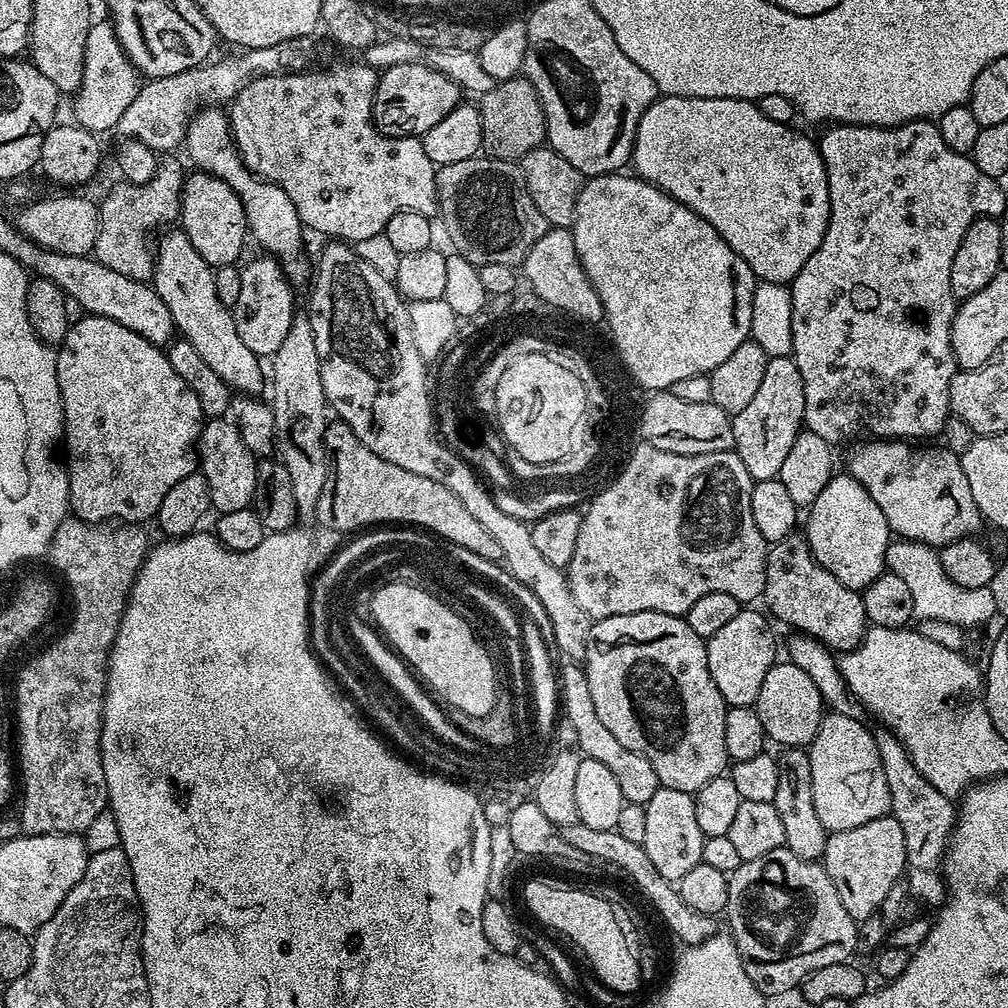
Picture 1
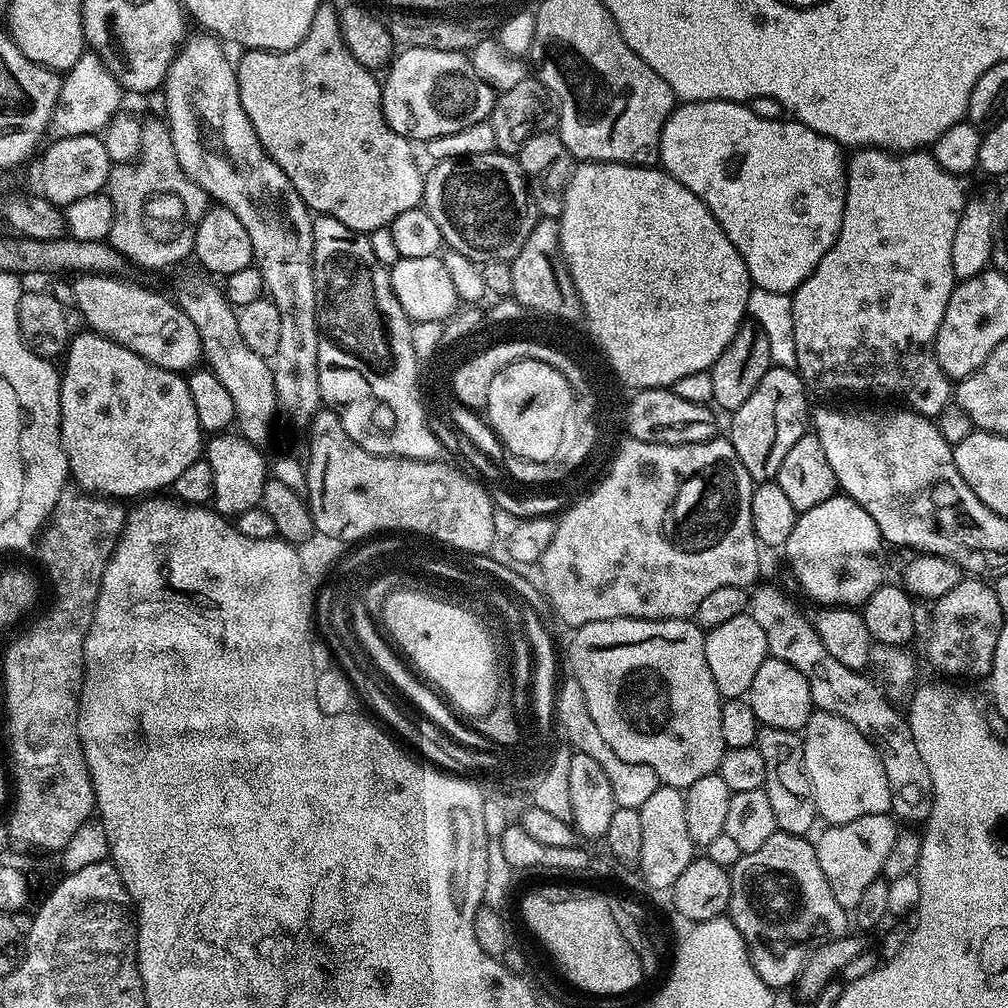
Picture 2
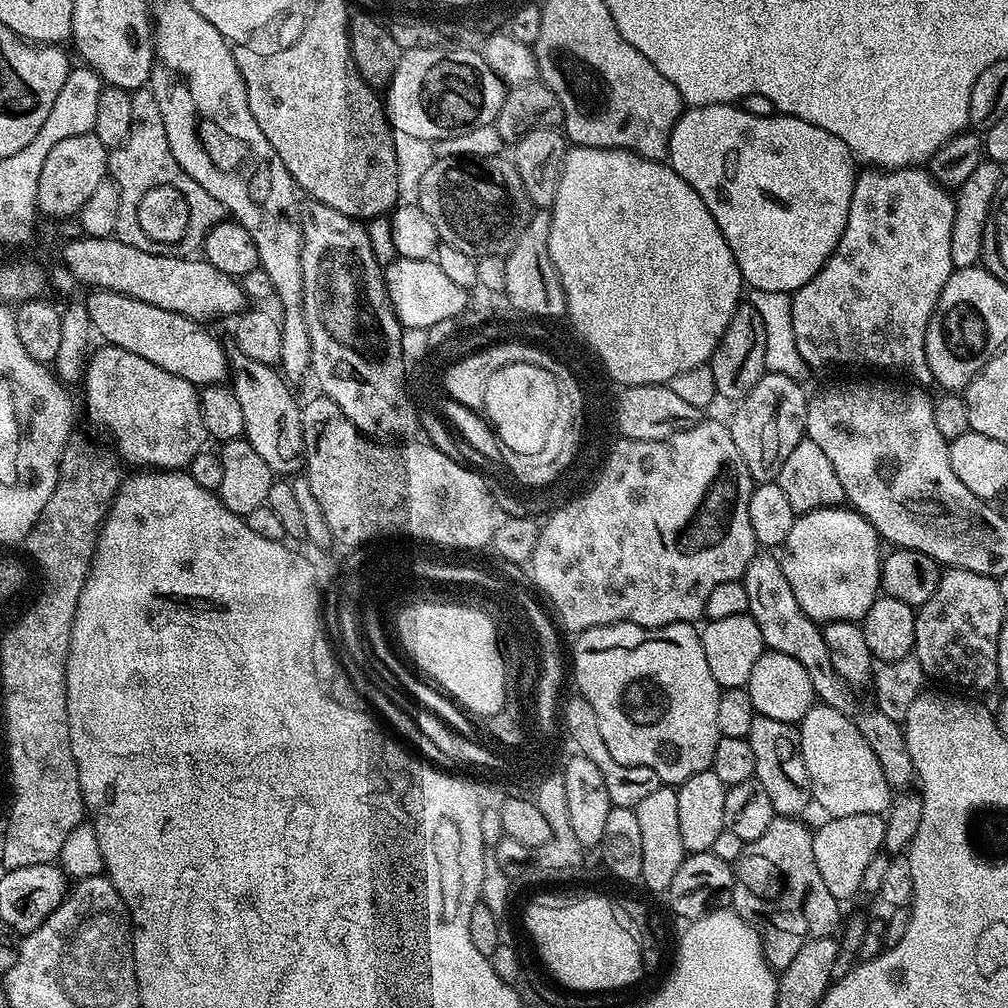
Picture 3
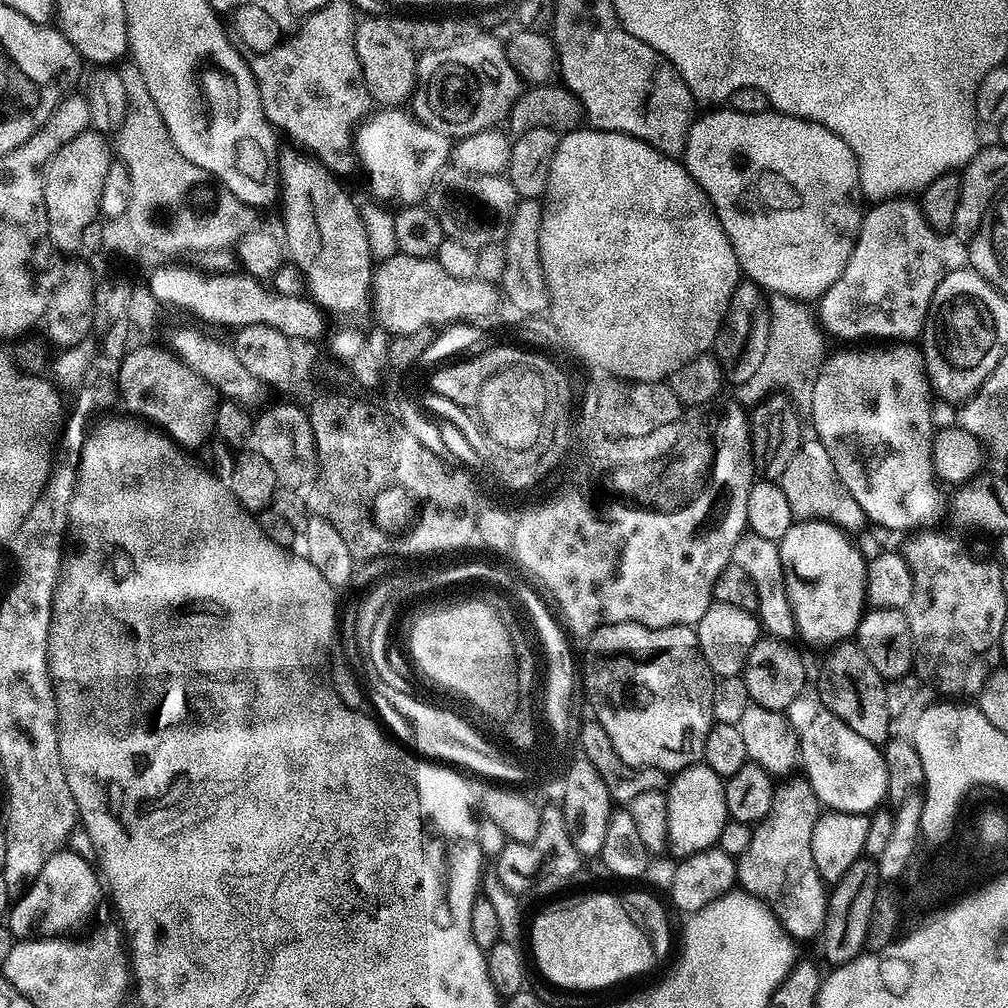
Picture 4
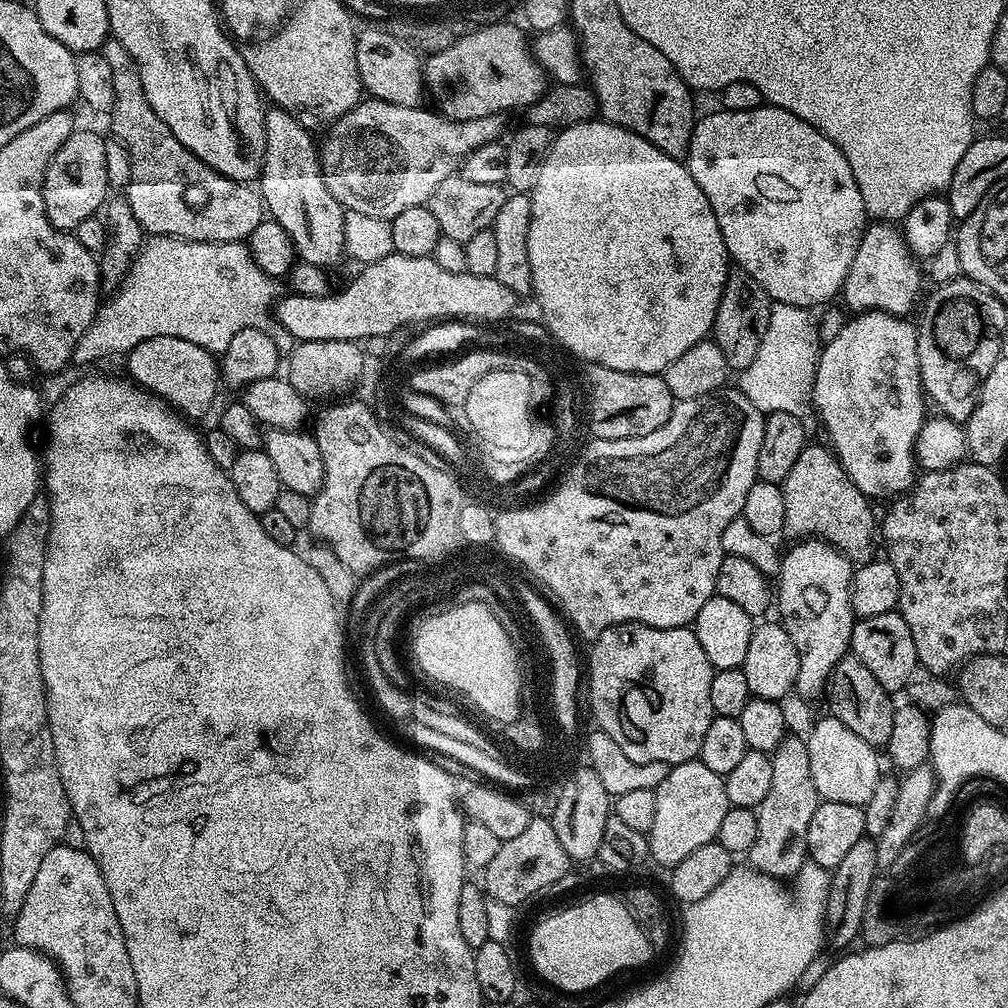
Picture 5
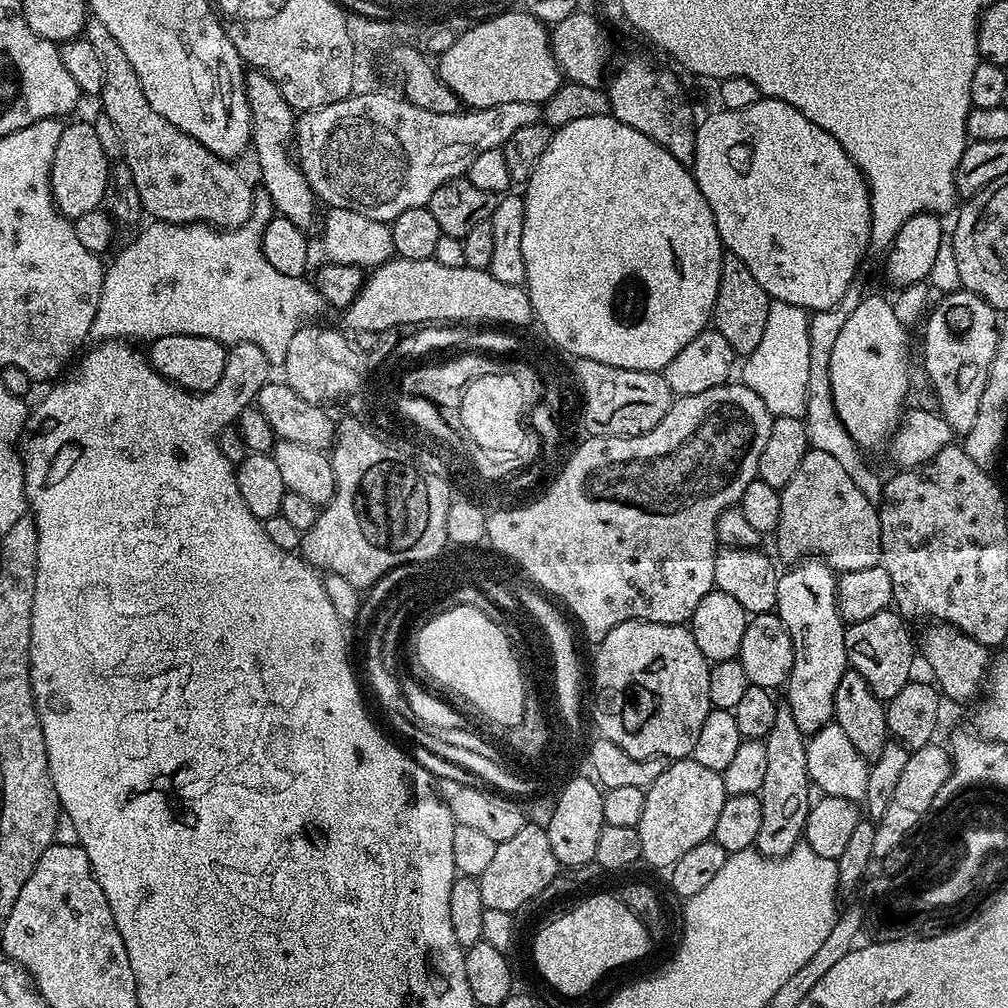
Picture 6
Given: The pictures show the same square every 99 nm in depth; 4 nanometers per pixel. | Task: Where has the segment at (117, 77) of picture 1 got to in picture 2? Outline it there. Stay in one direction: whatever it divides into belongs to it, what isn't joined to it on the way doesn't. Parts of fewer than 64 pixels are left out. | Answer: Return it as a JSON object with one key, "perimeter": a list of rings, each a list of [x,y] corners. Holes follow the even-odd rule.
{"perimeter":[[[85,50],[80,56],[80,61],[69,72],[63,73],[56,105],[52,111],[51,135],[59,138],[103,133],[110,118],[114,118],[116,113],[121,111],[120,95],[122,95],[120,83],[108,69],[101,53]]]}

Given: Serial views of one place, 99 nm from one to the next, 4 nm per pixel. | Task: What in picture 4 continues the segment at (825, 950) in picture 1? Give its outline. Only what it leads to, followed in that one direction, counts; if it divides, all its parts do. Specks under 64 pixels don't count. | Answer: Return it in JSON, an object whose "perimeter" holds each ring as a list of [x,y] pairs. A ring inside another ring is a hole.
{"perimeter":[[[791,779],[788,788],[780,787],[773,791],[772,808],[766,818],[752,828],[750,846],[736,860],[736,878],[739,887],[747,895],[768,905],[773,916],[780,922],[780,927],[793,941],[812,940],[821,935],[828,909],[828,892],[824,879],[814,866],[814,854],[810,854],[810,834],[814,834],[814,822],[822,815],[822,805],[808,785],[807,779]]]}

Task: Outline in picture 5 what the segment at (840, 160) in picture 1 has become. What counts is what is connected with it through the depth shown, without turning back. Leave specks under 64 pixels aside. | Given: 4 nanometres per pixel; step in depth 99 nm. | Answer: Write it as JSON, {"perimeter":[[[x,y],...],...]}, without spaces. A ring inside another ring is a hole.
{"perimeter":[[[872,222],[865,227],[864,237],[860,239],[858,250],[854,254],[854,262],[844,279],[842,297],[844,304],[852,314],[861,314],[864,312],[885,312],[886,315],[898,316],[901,318],[909,315],[908,311],[921,299],[920,296],[920,272],[922,276],[922,264],[911,249],[908,248],[907,241],[904,240],[903,231],[896,228],[892,222]]]}

